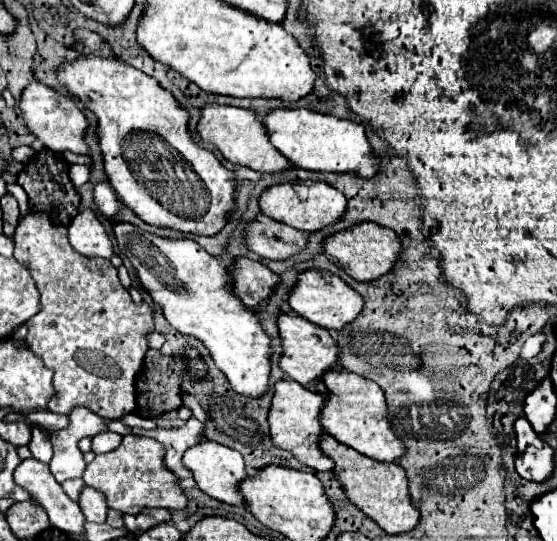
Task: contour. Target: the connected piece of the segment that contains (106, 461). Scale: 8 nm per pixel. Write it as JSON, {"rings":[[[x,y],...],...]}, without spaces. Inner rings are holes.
{"rings":[[[125,435],[121,445],[109,453],[97,455],[93,463],[87,465],[83,481],[103,491],[107,505],[121,513],[137,513],[143,507],[165,507],[165,509],[183,509],[187,505],[185,493],[177,485],[177,477],[163,467],[161,445],[149,437]]]}

